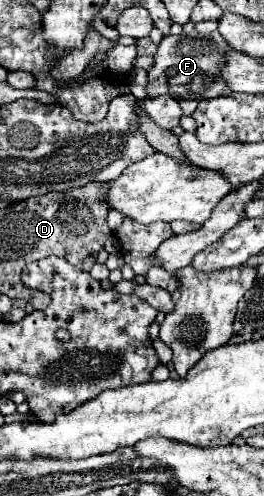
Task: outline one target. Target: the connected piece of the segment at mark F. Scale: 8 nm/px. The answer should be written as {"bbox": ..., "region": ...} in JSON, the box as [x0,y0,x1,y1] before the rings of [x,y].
{"bbox":[147,32,231,116],"region":[[[211,32],[209,36],[189,38],[189,36],[165,36],[157,48],[153,68],[147,70],[147,96],[157,98],[163,94],[173,96],[185,116],[191,116],[197,104],[205,98],[221,96],[227,88],[227,82],[219,78],[219,54],[223,50],[231,50],[219,32]]]}

